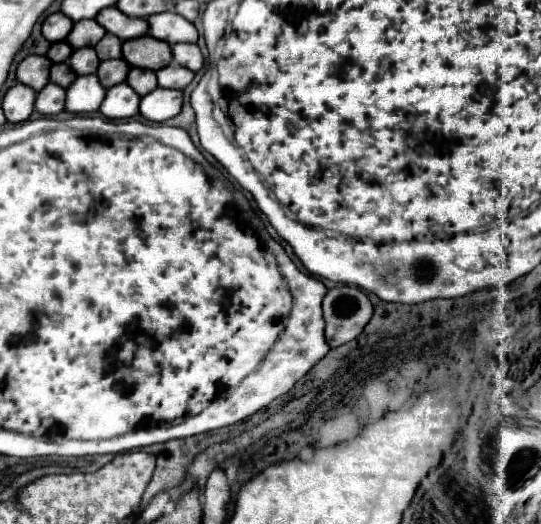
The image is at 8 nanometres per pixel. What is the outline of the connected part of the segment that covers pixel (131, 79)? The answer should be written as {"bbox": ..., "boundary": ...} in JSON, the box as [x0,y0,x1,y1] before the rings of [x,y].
{"bbox":[126,68,158,96],"boundary":[[[130,68],[128,78],[126,78],[126,84],[128,84],[138,96],[146,96],[148,92],[152,92],[152,90],[158,86],[154,72],[150,72],[150,70],[136,70],[136,68]]]}

